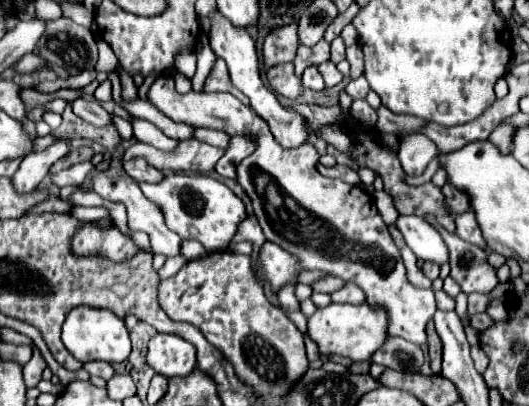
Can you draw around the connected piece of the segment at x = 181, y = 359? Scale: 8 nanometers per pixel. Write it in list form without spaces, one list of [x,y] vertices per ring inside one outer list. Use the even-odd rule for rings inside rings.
[[[155,334],[149,340],[147,364],[165,378],[189,376],[197,366],[195,348],[179,336]]]

